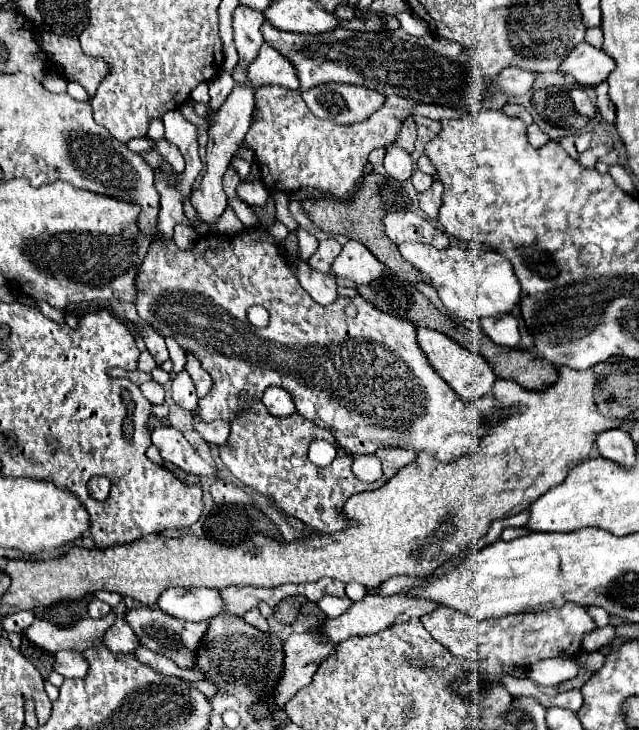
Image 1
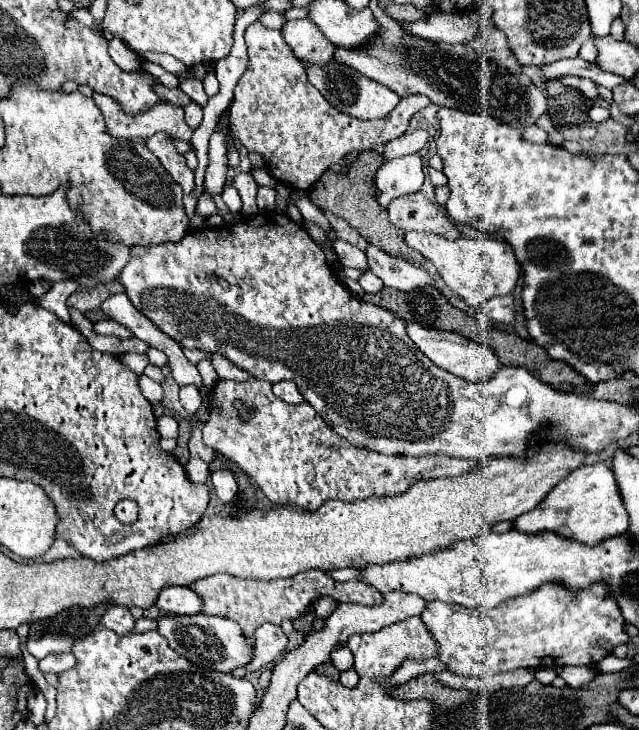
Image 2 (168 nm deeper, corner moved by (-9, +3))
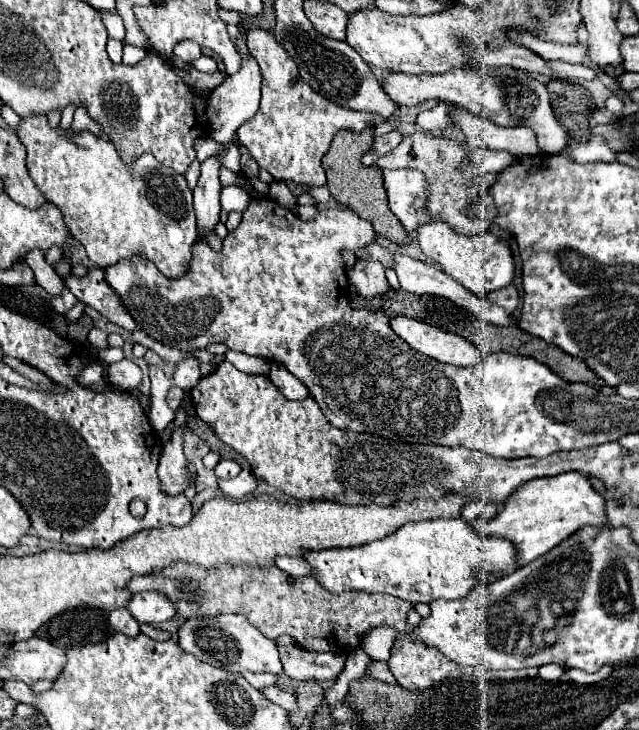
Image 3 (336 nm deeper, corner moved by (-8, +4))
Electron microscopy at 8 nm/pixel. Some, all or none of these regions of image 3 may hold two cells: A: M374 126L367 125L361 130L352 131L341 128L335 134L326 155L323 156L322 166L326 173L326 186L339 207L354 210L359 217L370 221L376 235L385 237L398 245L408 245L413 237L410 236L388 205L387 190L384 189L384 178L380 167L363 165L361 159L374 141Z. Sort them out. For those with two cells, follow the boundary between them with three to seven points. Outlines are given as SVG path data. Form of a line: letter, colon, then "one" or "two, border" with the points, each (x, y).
A: one

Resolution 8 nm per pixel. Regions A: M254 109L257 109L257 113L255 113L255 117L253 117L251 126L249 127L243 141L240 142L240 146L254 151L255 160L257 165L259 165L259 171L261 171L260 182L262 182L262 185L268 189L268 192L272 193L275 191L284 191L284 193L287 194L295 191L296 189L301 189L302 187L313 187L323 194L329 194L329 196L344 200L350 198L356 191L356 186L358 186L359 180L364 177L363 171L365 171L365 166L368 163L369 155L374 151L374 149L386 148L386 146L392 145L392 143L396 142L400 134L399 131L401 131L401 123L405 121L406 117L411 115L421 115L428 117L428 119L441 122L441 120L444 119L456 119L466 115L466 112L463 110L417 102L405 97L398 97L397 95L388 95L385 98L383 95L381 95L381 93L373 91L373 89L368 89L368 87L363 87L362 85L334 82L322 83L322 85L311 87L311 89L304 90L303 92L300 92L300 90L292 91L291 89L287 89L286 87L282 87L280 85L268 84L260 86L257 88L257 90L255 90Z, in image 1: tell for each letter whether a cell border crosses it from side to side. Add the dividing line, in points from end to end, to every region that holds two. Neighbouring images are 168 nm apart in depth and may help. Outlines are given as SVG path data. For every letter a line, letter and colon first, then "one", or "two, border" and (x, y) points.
A: two, border (301, 92), (300, 97), (315, 115), (340, 124), (365, 120), (382, 106), (386, 98)

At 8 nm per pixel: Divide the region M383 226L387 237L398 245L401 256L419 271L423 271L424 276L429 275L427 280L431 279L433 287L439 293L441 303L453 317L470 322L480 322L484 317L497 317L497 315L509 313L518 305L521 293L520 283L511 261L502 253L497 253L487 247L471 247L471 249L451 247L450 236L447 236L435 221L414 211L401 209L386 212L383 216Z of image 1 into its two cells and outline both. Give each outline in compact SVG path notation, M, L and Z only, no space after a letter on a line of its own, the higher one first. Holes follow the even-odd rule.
M405 209L384 213L383 226L387 237L396 245L401 243L423 242L434 249L447 249L450 236L447 236L435 221L414 211Z
M406 242L398 245L406 261L412 263L424 276L429 275L433 287L437 289L439 299L450 314L460 320L480 322L484 317L511 312L518 305L521 288L513 265L502 253L487 247L447 247L434 249L423 242Z

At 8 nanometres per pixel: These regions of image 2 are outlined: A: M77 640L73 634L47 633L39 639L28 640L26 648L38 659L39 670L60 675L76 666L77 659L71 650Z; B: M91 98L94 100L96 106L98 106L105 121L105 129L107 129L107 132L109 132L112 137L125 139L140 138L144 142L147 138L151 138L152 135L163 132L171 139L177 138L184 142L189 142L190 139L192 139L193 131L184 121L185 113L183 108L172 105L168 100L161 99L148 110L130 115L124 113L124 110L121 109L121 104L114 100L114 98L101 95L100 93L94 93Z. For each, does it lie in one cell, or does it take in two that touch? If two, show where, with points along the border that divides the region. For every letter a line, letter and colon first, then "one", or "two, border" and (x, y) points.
A: two, border (70, 653), (51, 653), (38, 661)
B: one

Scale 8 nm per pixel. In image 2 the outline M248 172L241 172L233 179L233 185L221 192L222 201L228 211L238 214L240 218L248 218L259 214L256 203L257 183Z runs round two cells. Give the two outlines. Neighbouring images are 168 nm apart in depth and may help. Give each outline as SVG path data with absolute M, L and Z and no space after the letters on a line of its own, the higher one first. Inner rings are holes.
M241 172L233 179L233 186L238 190L243 206L238 213L240 218L248 218L259 214L259 208L256 203L257 183L248 172Z
M228 186L226 189L223 189L221 192L222 201L228 206L228 211L238 214L241 212L243 206L242 200L240 199L238 190L234 186Z

